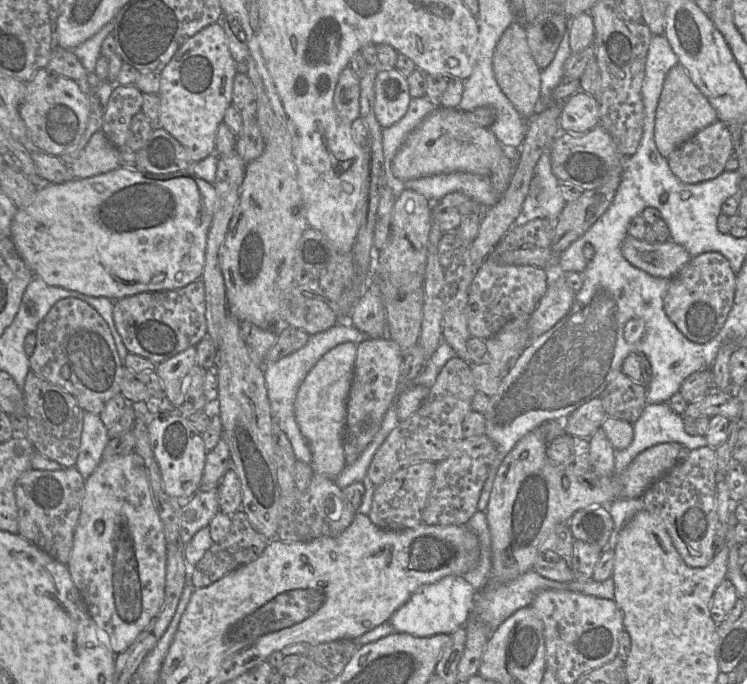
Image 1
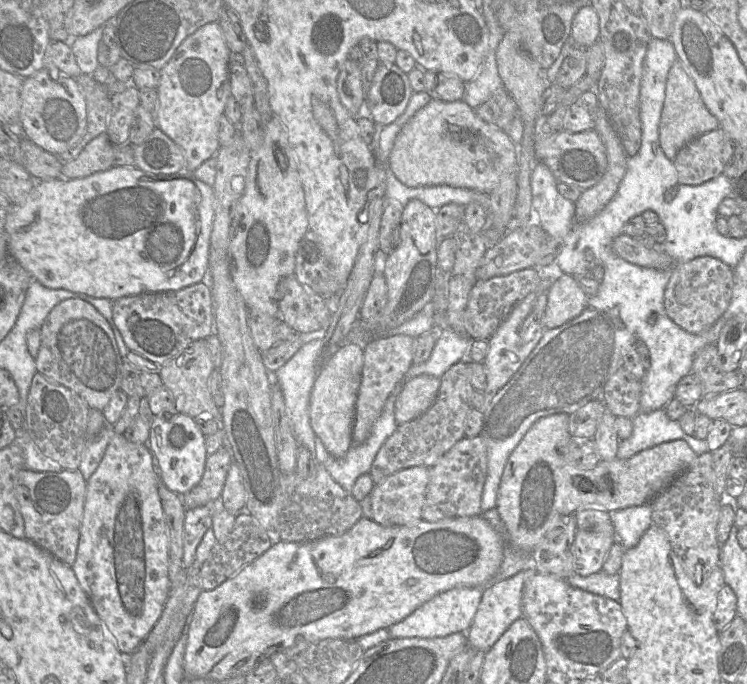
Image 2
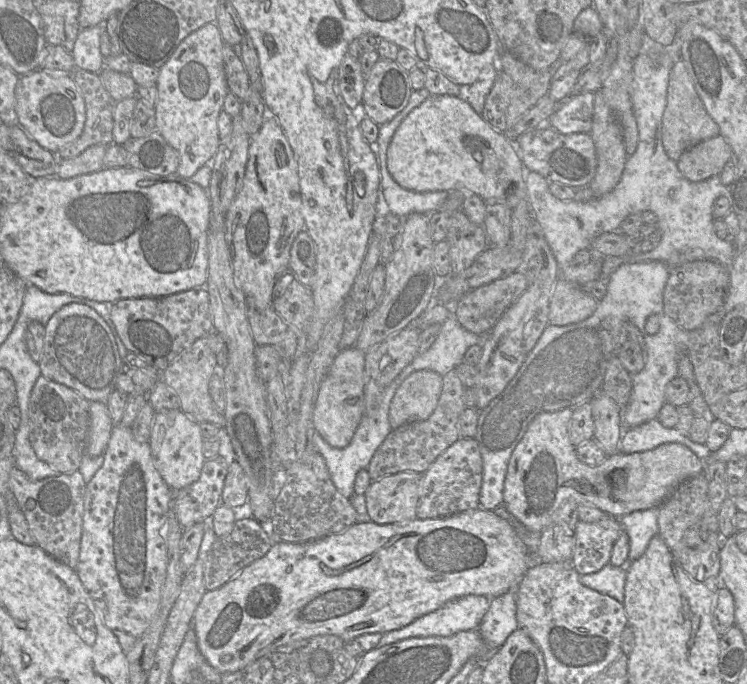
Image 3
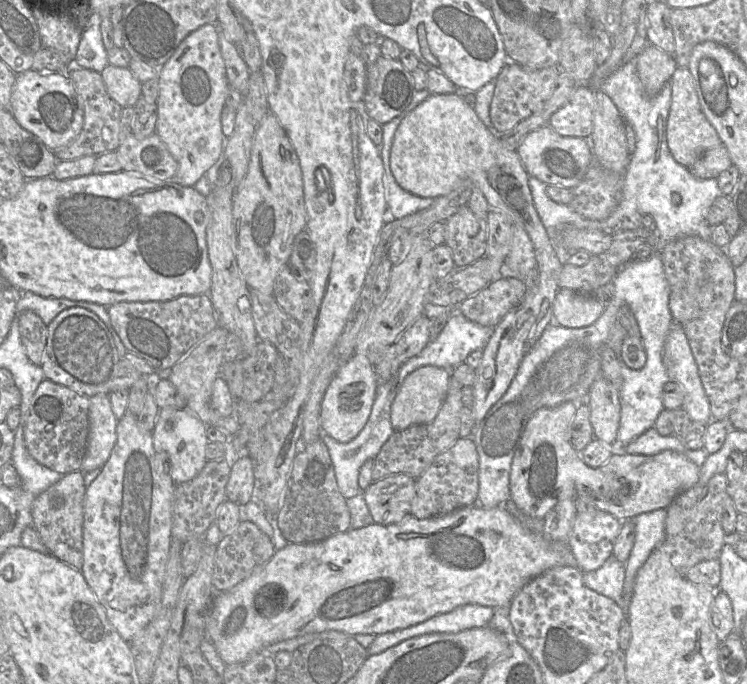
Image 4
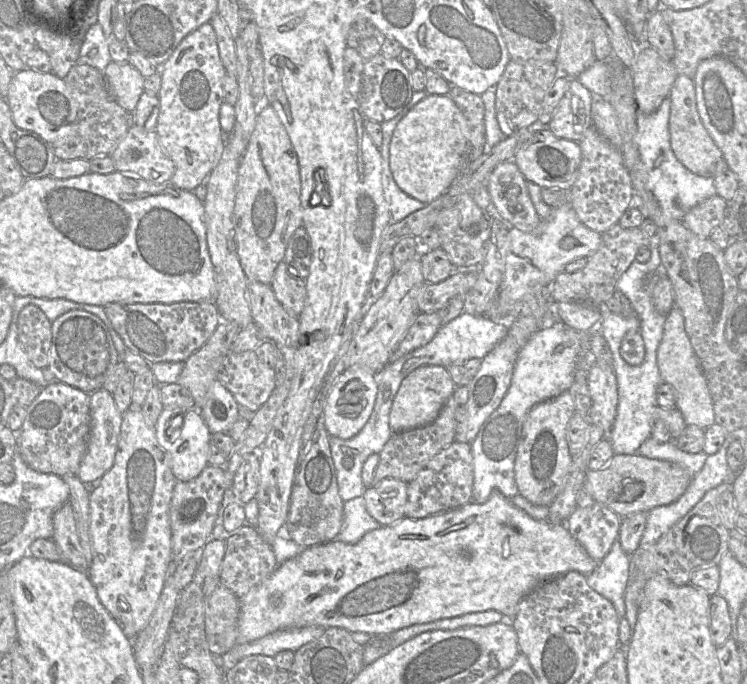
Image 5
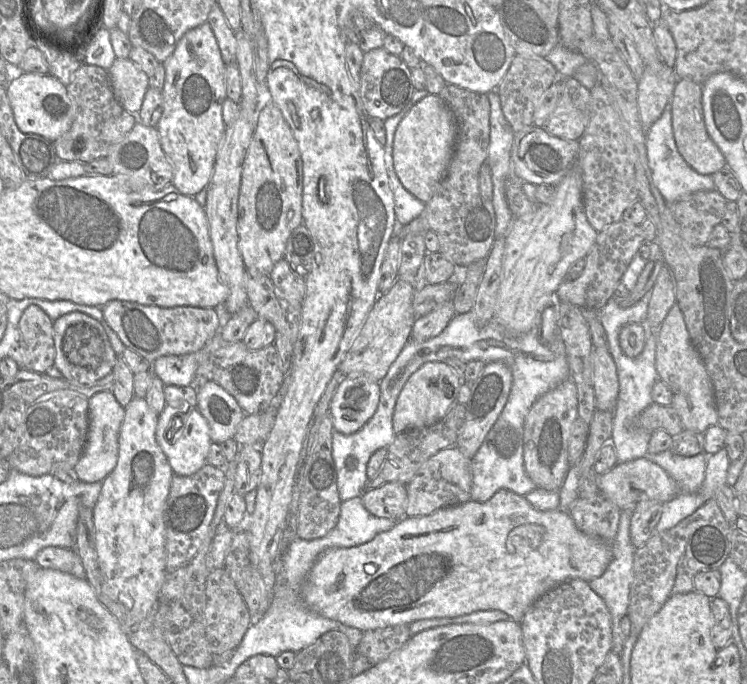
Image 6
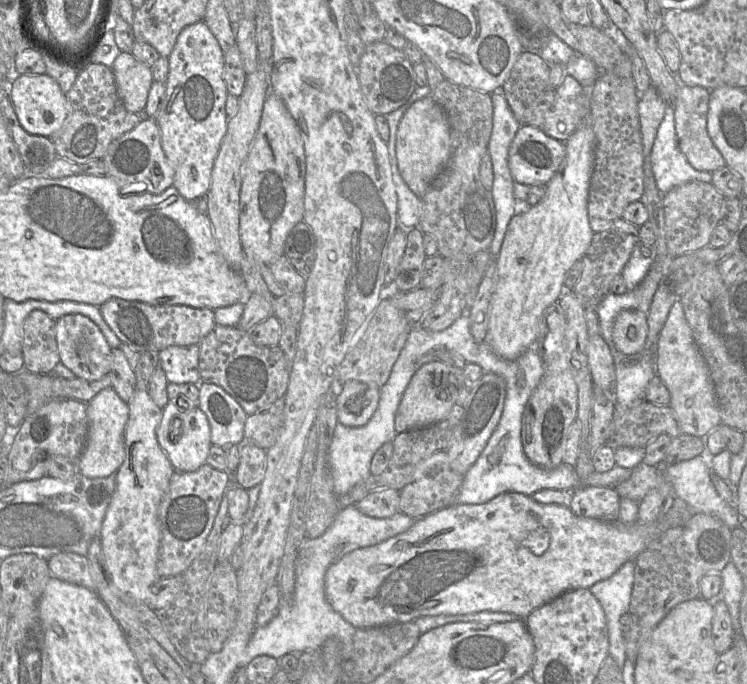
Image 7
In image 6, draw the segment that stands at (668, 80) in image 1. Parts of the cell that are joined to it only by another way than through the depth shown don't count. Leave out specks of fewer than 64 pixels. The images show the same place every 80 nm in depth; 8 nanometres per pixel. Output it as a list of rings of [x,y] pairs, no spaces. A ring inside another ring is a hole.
[[[679,79],[675,85],[672,104],[672,127],[677,149],[687,164],[702,175],[720,171],[726,160],[707,132],[702,107],[702,84]]]

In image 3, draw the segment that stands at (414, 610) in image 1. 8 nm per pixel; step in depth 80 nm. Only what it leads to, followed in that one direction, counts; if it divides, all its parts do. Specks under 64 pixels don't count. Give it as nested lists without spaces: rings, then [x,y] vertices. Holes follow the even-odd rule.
[[[467,595],[444,604],[439,609],[425,614],[410,624],[400,629],[386,633],[367,633],[355,638],[362,648],[367,652],[375,647],[392,644],[411,637],[450,637],[462,631],[476,630],[487,612],[490,605],[490,598],[480,595]]]

